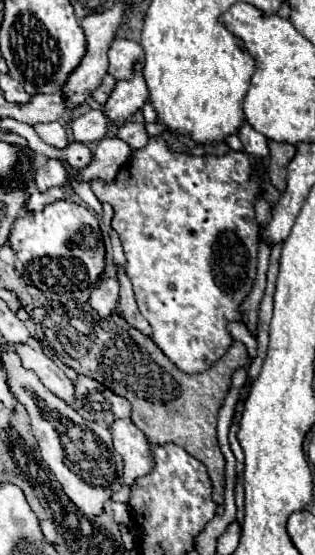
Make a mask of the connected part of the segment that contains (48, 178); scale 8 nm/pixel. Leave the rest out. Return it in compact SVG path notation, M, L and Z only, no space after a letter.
M49 158L43 166L37 168L35 184L37 184L39 192L47 192L49 188L55 188L55 186L65 186L67 184L67 172L65 172L63 162Z

